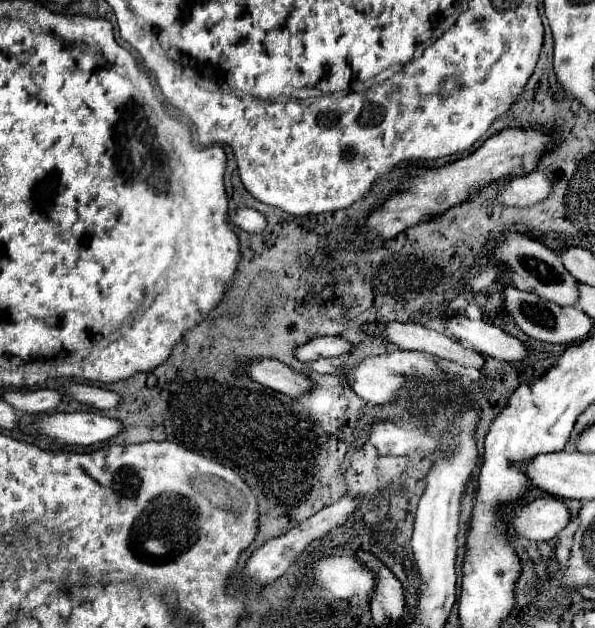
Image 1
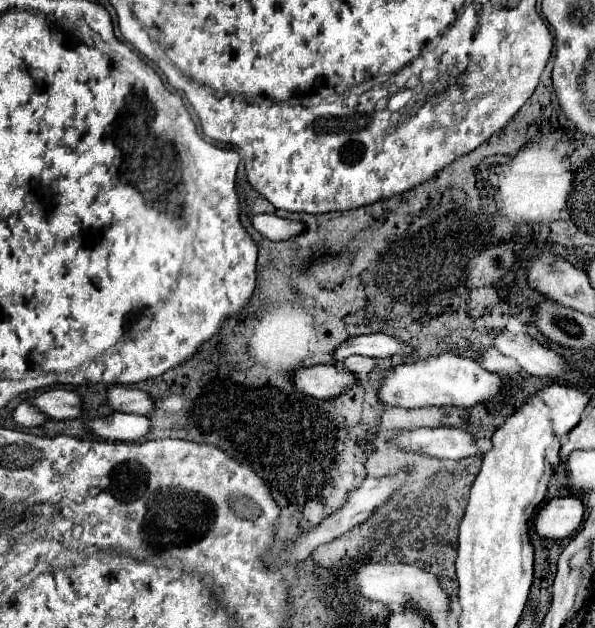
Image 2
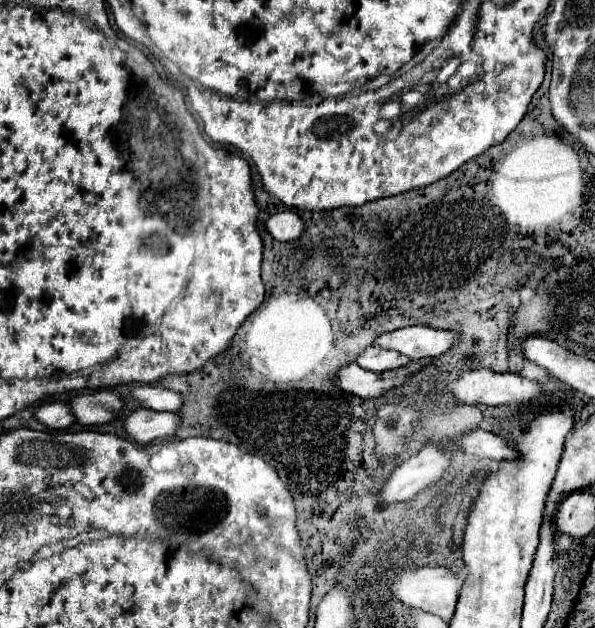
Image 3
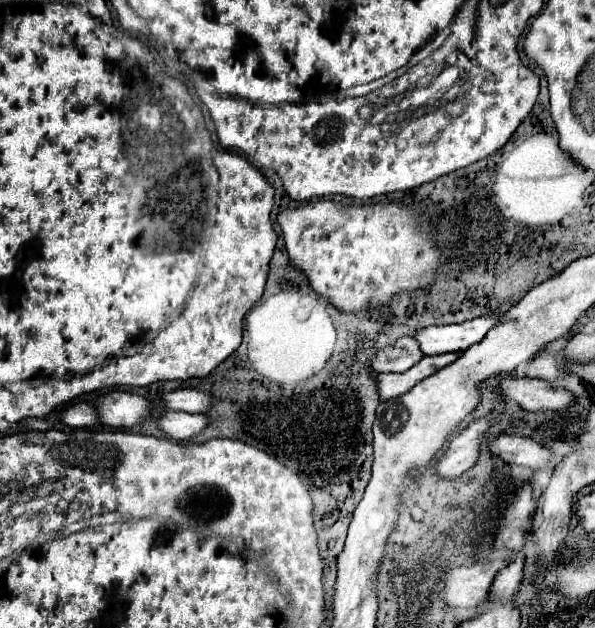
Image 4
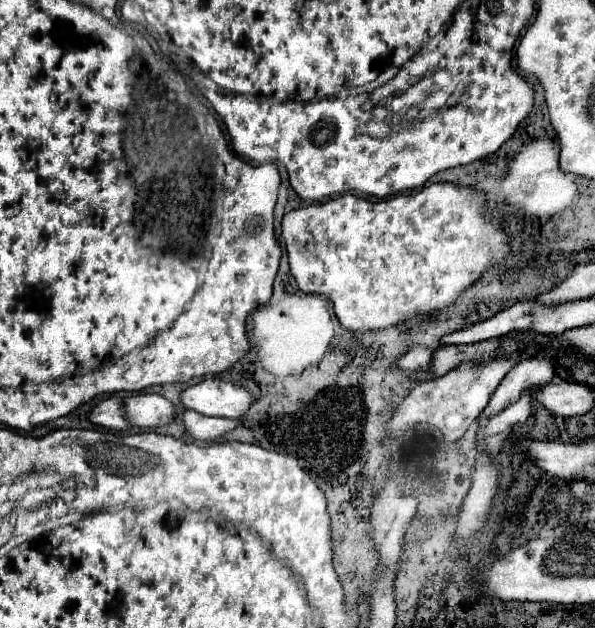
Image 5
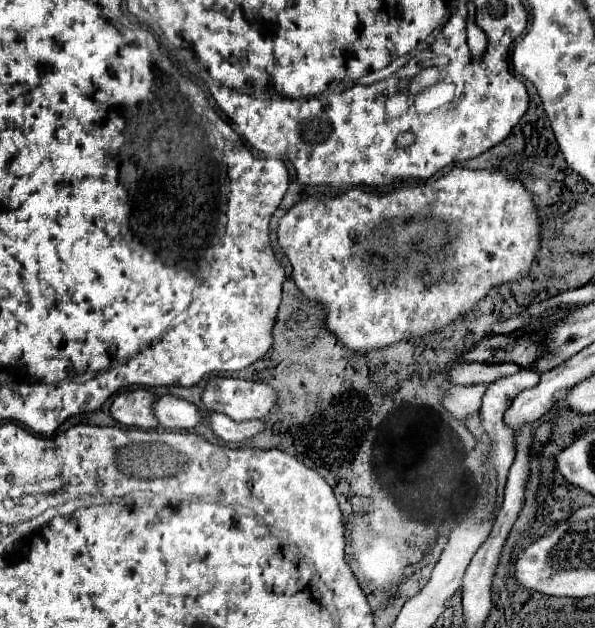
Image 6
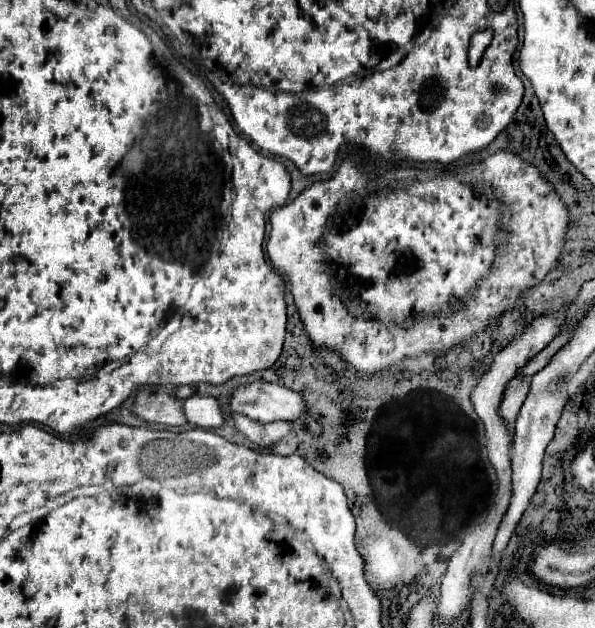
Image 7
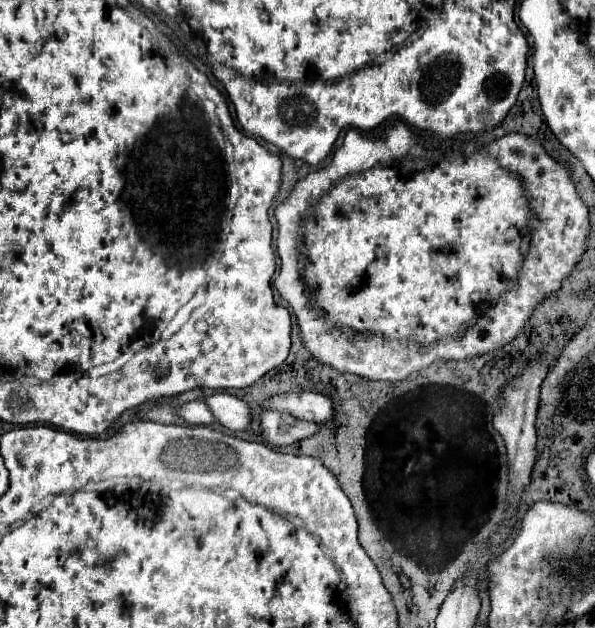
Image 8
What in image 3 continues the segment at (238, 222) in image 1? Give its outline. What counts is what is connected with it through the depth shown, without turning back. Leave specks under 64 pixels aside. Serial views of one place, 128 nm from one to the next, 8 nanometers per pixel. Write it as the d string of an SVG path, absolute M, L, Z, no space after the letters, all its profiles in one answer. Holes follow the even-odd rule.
M284 210L284 212L272 214L264 222L264 228L272 234L274 240L290 242L290 240L296 240L304 232L304 222L302 222L302 218L296 212Z

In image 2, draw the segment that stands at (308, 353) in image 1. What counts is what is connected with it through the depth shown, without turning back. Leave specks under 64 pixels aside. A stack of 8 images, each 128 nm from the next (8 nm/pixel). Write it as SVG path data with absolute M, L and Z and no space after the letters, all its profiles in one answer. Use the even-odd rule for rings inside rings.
M368 334L368 336L348 338L346 342L342 342L332 352L332 356L334 356L336 362L342 362L344 358L348 358L352 354L372 356L372 358L386 358L386 356L408 354L408 352L410 352L410 348L406 348L402 340L390 338L390 336L382 336L382 334Z

